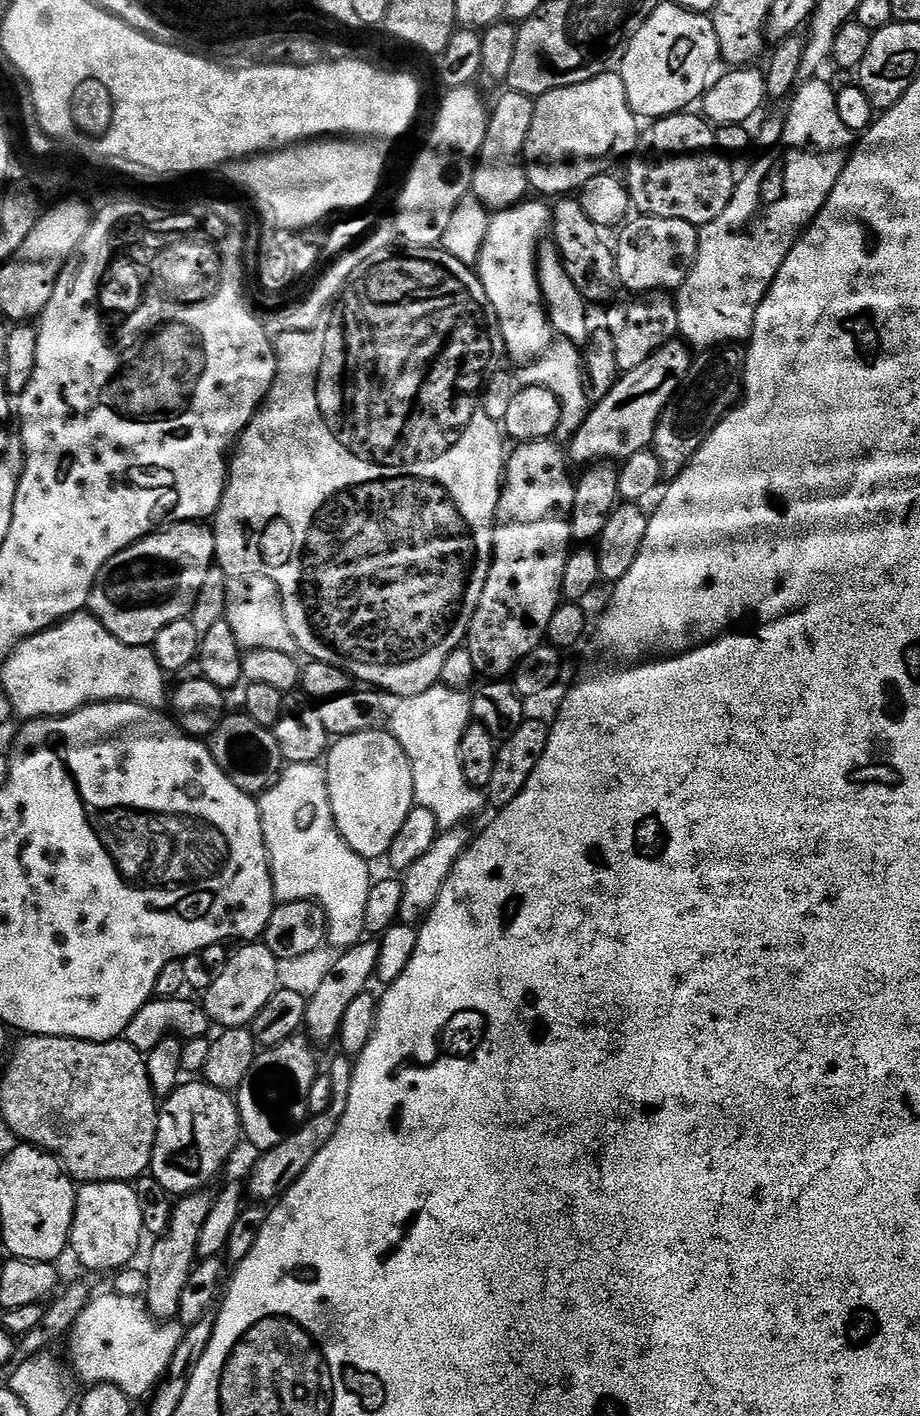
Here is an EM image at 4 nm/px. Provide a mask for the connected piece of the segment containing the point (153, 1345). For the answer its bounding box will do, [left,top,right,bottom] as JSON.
[67,1291,185,1398]

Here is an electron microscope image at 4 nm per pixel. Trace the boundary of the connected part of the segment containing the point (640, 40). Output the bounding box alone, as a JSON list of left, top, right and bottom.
[618,2,719,122]

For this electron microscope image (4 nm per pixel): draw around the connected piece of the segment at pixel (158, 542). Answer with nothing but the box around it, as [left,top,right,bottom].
[87,523,216,648]

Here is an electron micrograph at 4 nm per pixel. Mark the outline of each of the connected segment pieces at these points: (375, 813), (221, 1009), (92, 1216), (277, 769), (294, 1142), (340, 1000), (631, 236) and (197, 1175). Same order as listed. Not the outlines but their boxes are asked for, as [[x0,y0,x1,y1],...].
[[326,731,416,862],[202,942,279,1029],[70,1180,146,1273],[210,714,282,798],[246,1054,354,1201],[304,942,379,1045],[614,215,700,294],[150,1082,241,1198]]

